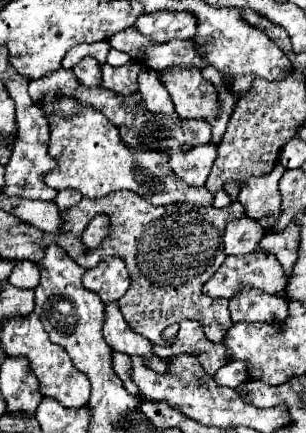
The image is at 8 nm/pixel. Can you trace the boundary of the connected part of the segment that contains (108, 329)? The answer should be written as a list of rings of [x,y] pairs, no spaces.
[[[118,302],[106,304],[104,318],[106,318],[104,320],[104,338],[112,350],[124,352],[128,356],[132,356],[132,354],[144,356],[146,366],[150,366],[152,370],[158,370],[158,372],[166,372],[166,362],[152,352],[148,338],[142,338],[142,334],[134,334],[134,330],[130,330],[130,326],[126,326],[126,320],[122,318]]]

